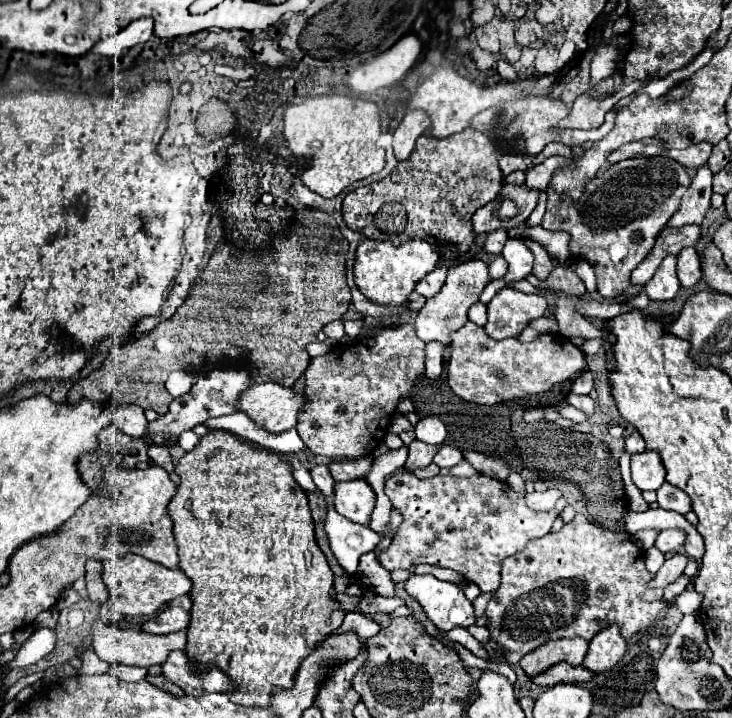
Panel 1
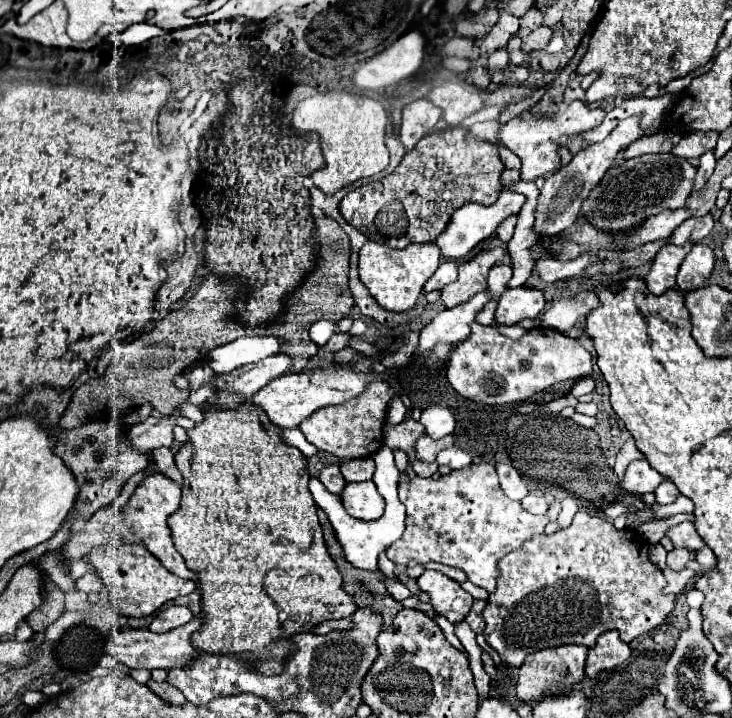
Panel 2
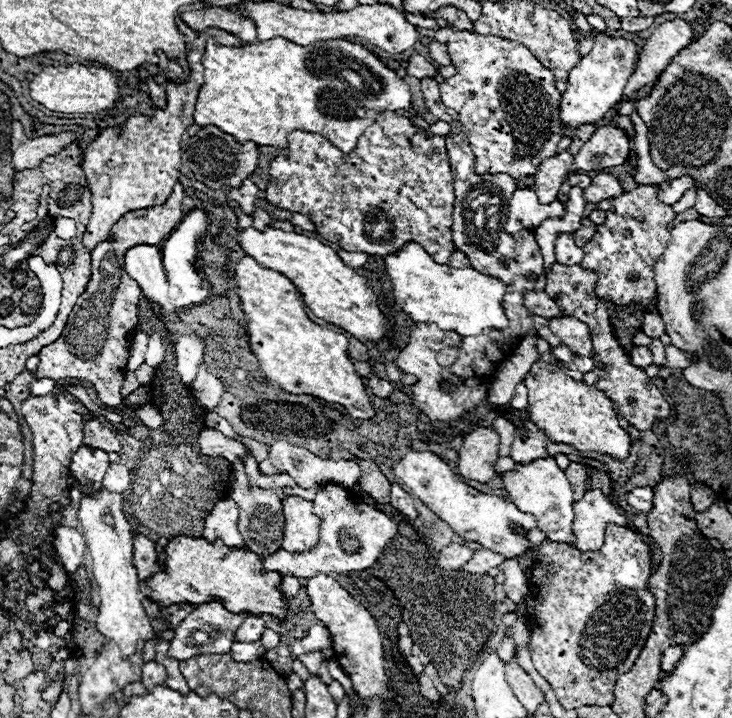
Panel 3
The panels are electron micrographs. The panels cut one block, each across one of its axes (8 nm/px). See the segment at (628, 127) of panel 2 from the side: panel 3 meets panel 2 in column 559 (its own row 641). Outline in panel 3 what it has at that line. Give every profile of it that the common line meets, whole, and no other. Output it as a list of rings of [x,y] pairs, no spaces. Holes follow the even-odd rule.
[[[206,602],[200,604],[192,614],[188,614],[176,628],[174,628],[174,638],[170,640],[170,656],[176,660],[190,658],[194,654],[212,654],[212,652],[230,652],[234,644],[234,634],[242,620],[246,620],[250,614],[248,612],[228,612],[222,608],[218,602]]]

